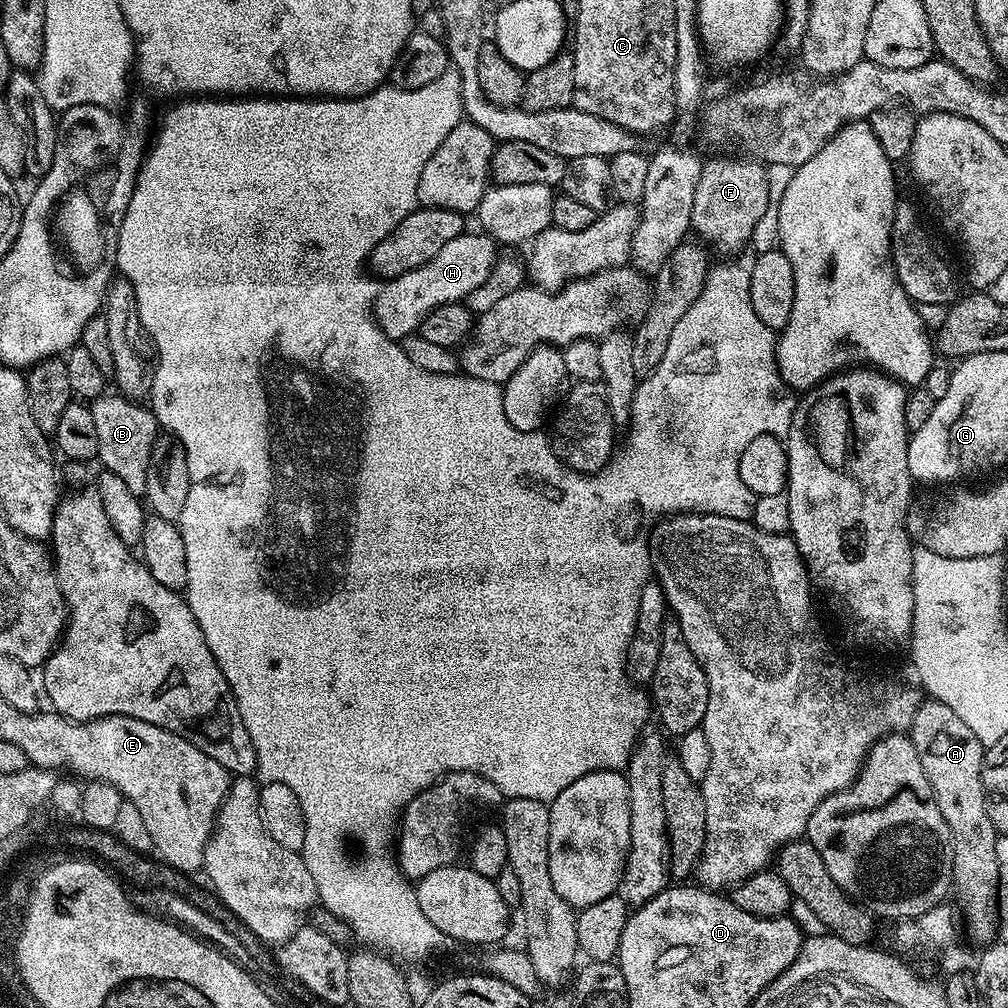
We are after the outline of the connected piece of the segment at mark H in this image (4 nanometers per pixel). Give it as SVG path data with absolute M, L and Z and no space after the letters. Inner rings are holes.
M465 230L458 238L446 242L446 246L442 246L442 250L438 250L430 262L380 284L372 314L376 317L377 326L389 338L399 342L405 336L413 335L435 308L467 301L471 292L478 290L478 286L488 280L490 270L496 264L498 245L491 236L476 232Z

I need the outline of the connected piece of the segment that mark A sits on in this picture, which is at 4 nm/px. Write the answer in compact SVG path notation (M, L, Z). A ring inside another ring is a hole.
M931 698L921 699L910 735L914 750L918 750L918 762L922 762L922 770L926 770L926 778L936 796L938 810L942 810L942 818L946 818L946 826L950 826L952 888L955 903L962 909L966 921L966 936L968 932L969 938L977 940L980 946L987 945L997 939L996 887L1000 884L1000 860L996 857L998 833L994 822L990 822L982 790L985 745L974 738L970 726L966 726L950 706Z

